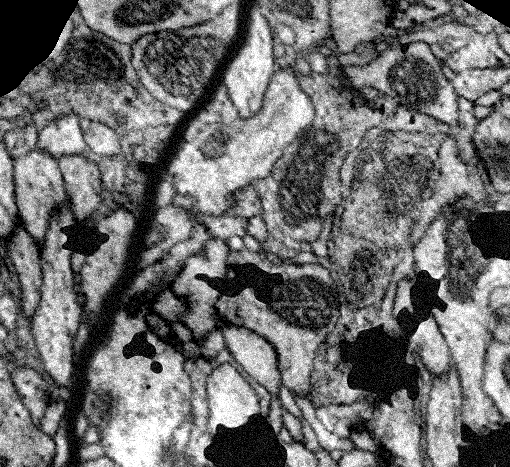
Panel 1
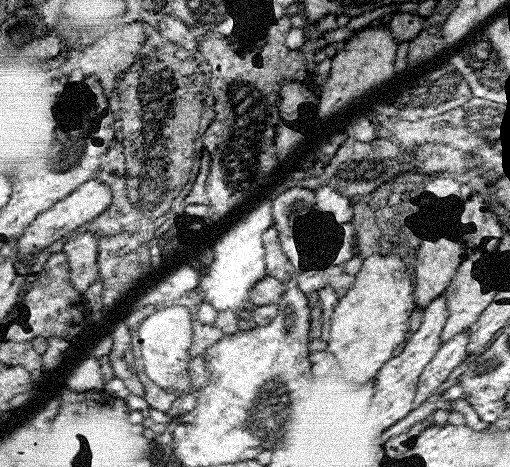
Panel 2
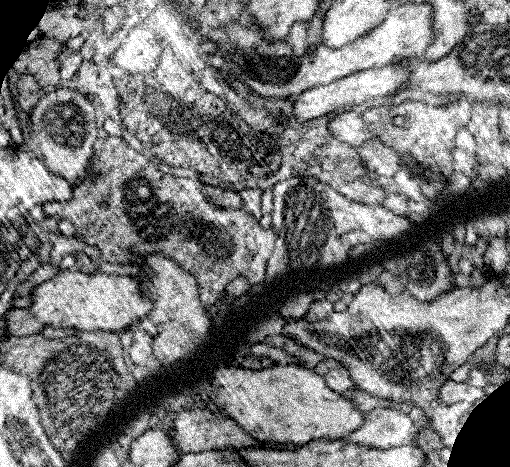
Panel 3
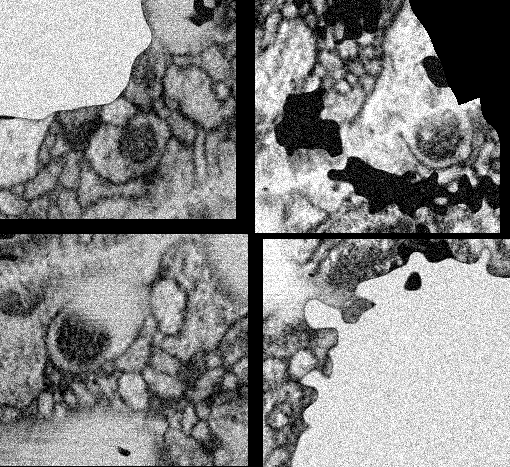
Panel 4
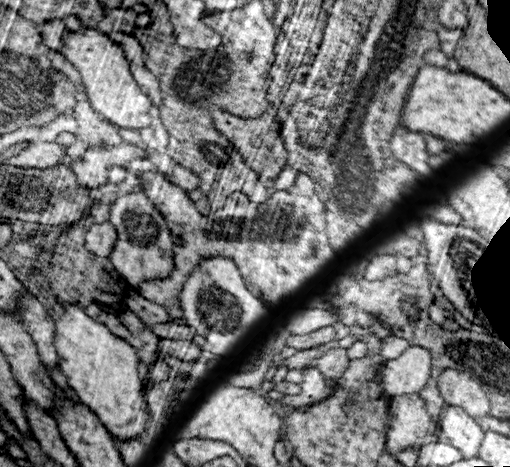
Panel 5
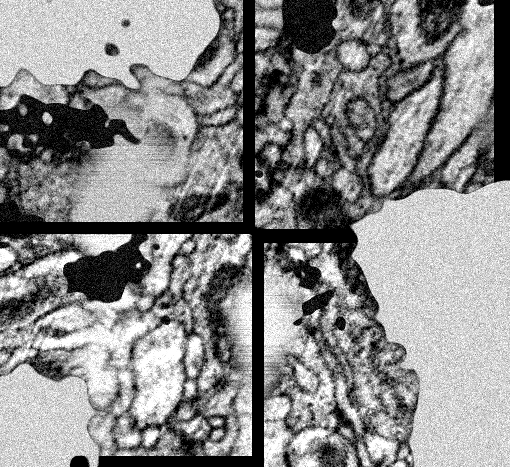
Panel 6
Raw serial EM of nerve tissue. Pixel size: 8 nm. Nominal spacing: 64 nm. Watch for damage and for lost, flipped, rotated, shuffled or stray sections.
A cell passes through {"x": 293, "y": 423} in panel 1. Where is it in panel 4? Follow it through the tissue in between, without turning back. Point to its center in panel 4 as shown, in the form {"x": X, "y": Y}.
{"x": 167, "y": 302}

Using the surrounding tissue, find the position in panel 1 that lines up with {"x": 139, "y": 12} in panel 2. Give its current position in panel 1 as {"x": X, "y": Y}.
{"x": 467, "y": 126}

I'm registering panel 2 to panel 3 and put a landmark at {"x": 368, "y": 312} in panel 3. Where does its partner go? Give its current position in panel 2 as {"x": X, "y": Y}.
{"x": 245, "y": 359}

